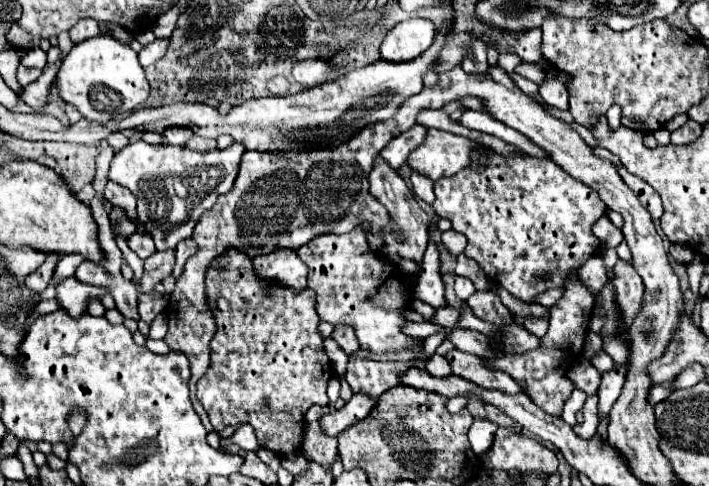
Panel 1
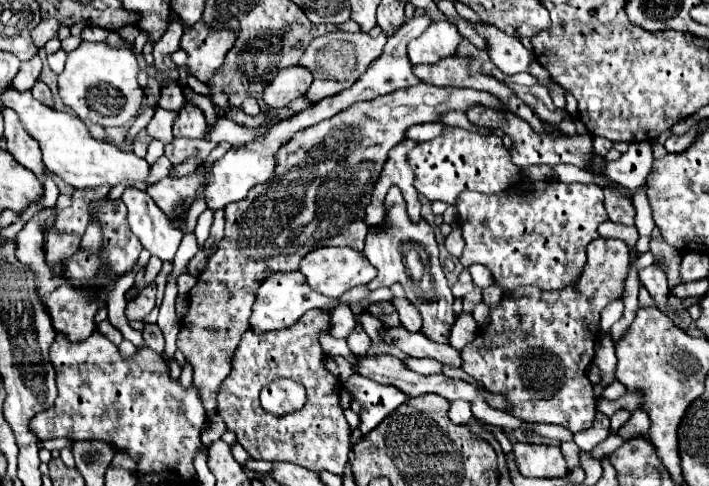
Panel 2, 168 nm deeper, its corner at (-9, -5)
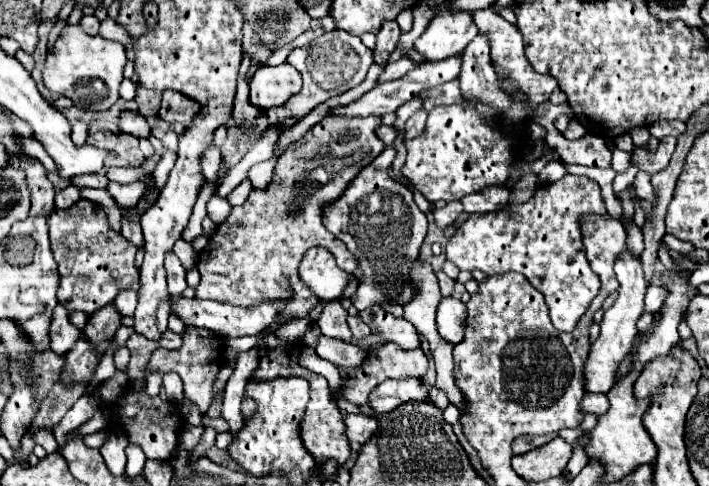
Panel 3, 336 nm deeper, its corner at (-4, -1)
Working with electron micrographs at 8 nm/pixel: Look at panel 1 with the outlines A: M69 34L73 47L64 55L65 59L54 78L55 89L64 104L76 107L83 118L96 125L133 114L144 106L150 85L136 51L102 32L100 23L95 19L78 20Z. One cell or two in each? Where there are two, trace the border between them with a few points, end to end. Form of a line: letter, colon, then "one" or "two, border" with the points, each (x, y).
A: two, border (103, 34), (86, 38), (73, 44)

